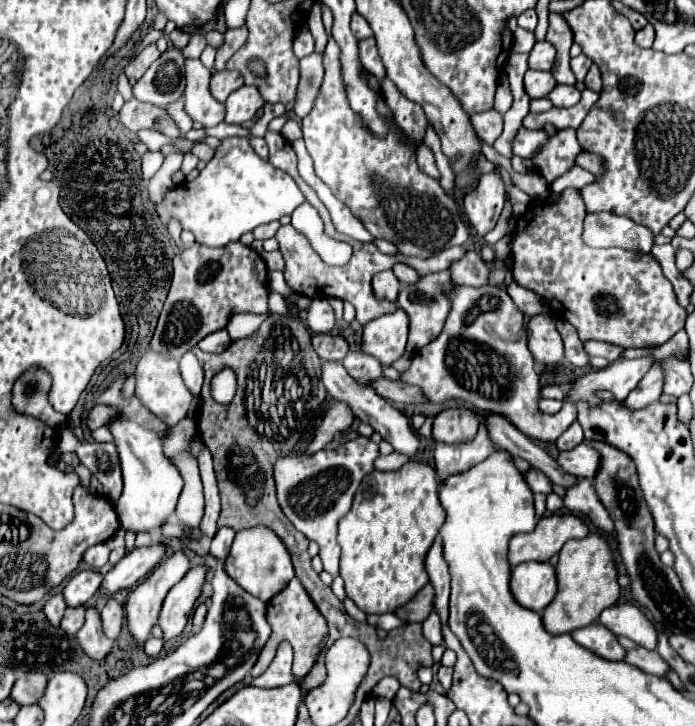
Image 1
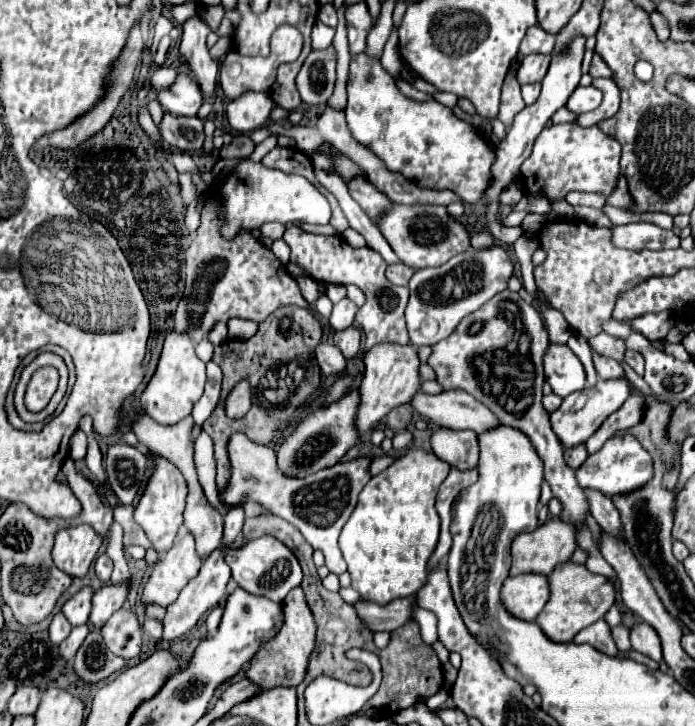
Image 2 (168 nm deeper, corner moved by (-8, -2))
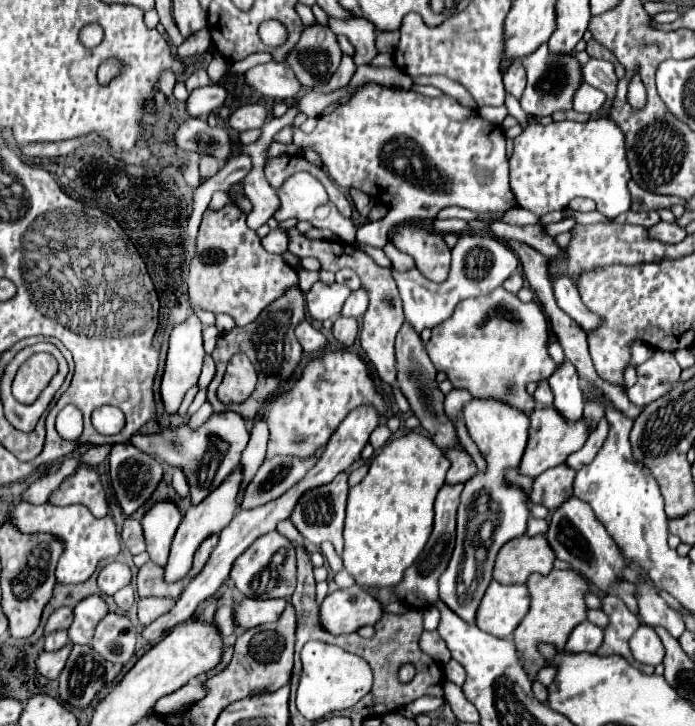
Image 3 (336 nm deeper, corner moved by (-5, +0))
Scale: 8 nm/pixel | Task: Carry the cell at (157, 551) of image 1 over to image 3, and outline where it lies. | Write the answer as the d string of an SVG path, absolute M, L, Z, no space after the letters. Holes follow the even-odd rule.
M93 594L83 598L77 606L75 606L75 620L69 626L69 640L73 644L91 644L95 626L99 624L99 620L109 612L107 602Z

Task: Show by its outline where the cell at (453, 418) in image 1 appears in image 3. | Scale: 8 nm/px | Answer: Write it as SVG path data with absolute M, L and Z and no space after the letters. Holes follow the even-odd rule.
M459 448L459 450L445 450L445 458L451 462L451 468L449 468L447 478L445 478L447 484L467 482L469 478L475 476L477 466L475 466L471 454L469 454L465 448Z

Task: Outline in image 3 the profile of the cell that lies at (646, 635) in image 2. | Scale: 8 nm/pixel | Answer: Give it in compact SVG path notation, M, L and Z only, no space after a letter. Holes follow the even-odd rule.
M641 624L639 630L633 634L629 646L631 646L633 656L643 664L657 666L665 656L659 636L655 634L655 630L651 626L645 626L645 624Z

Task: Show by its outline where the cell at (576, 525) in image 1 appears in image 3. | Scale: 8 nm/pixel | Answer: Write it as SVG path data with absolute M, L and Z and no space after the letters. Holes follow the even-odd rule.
M523 534L499 550L493 578L501 584L525 584L533 572L549 574L553 562L555 552L543 534Z

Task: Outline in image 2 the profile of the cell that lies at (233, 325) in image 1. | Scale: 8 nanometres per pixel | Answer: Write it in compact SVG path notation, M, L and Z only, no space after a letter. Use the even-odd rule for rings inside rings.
M242 318L228 320L228 336L230 336L230 338L246 340L246 338L254 336L254 334L256 334L256 330L258 330L258 324L256 324L256 322L242 320Z

